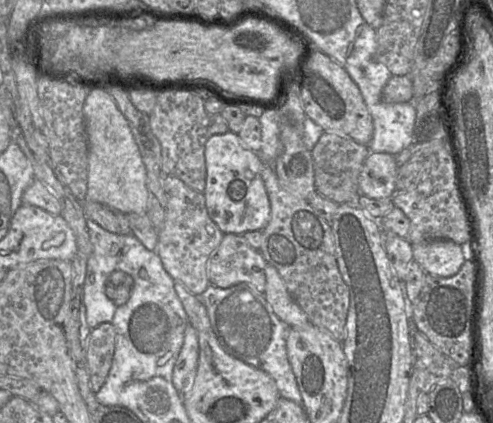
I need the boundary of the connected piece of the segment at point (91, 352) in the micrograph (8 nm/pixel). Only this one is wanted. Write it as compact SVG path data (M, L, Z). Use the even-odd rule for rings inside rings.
M101 323L93 328L85 349L90 386L98 392L109 374L115 351L115 328L111 323Z

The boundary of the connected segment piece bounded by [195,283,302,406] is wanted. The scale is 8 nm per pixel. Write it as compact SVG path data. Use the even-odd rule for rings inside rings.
M240 283L230 288L218 288L210 285L202 294L195 296L199 297L199 300L205 306L212 331L221 348L230 356L265 371L276 382L281 397L292 400L302 406L301 393L287 354L289 327L274 313L264 295L253 287Z

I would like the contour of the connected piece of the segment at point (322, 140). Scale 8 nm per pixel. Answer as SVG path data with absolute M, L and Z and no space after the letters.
M324 131L311 150L316 192L337 204L357 202L360 196L358 176L369 153L367 146L355 142L347 135Z

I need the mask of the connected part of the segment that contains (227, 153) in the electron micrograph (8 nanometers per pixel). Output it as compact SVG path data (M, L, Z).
M227 132L214 135L205 145L206 186L203 191L207 212L214 223L224 234L243 235L249 231L262 231L270 219L270 201L261 179L264 163L259 154L248 149L238 134Z

